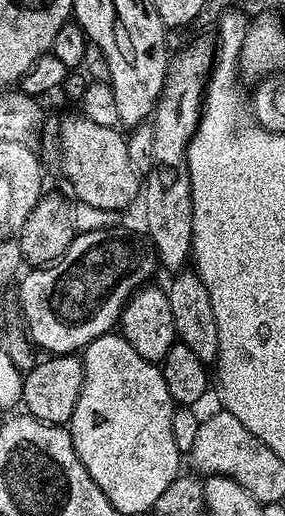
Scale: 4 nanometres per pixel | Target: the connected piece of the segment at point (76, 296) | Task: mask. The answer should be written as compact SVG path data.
M115 228L79 232L69 250L50 265L53 287L45 294L45 302L51 320L57 320L67 328L81 328L87 322L99 320L105 329L101 330L101 336L108 335L118 325L127 299L157 272L154 251L146 243L138 244L119 232Z

